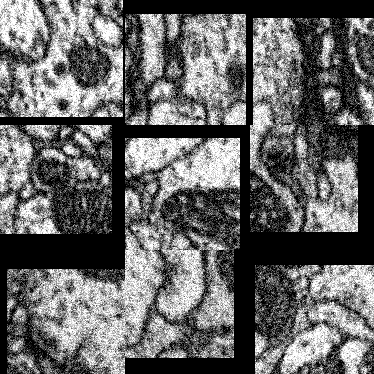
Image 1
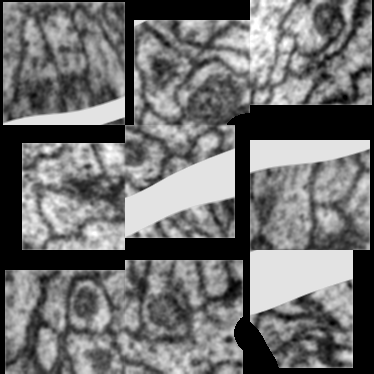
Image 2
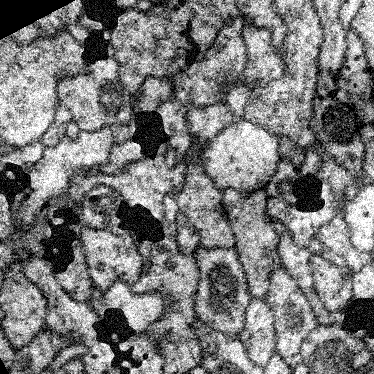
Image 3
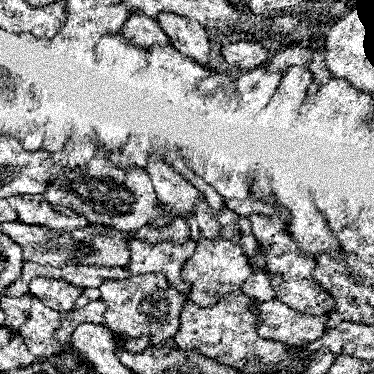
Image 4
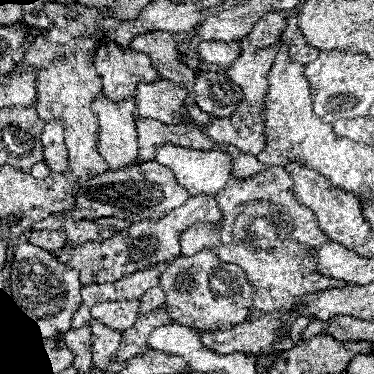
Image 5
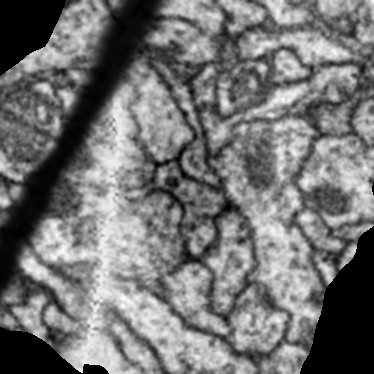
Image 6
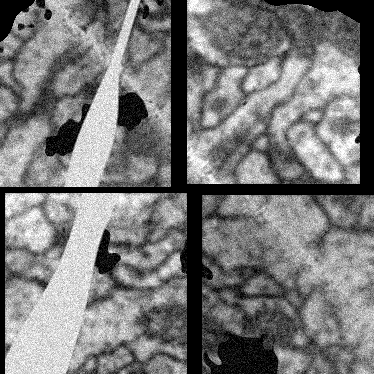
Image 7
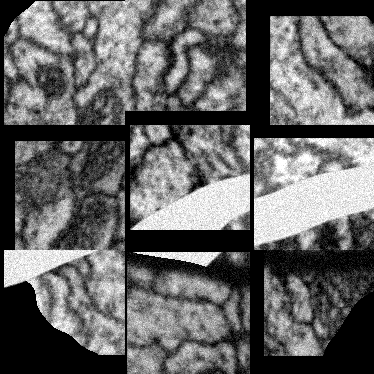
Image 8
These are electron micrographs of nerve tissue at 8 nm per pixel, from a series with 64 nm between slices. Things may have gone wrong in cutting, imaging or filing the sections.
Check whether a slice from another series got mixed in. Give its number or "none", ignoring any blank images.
1

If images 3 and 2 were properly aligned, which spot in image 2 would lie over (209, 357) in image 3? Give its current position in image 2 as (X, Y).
(321, 238)

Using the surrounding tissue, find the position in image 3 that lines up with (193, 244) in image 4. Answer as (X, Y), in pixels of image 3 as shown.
(226, 189)

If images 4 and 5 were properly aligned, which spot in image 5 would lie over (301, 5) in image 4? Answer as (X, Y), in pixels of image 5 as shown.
(249, 2)

